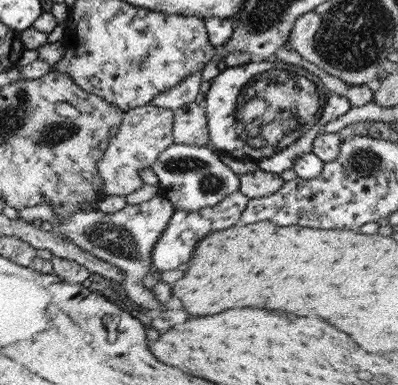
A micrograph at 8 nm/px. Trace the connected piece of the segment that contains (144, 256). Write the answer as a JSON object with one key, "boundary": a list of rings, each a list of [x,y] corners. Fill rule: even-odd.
{"boundary":[[[157,194],[138,204],[125,204],[122,209],[113,214],[105,214],[97,209],[76,211],[51,231],[59,232],[79,249],[89,252],[122,271],[124,278],[120,292],[130,303],[161,312],[169,307],[155,300],[153,292],[142,284],[142,279],[153,268],[151,265],[152,247],[158,242],[174,210],[167,198]]]}

